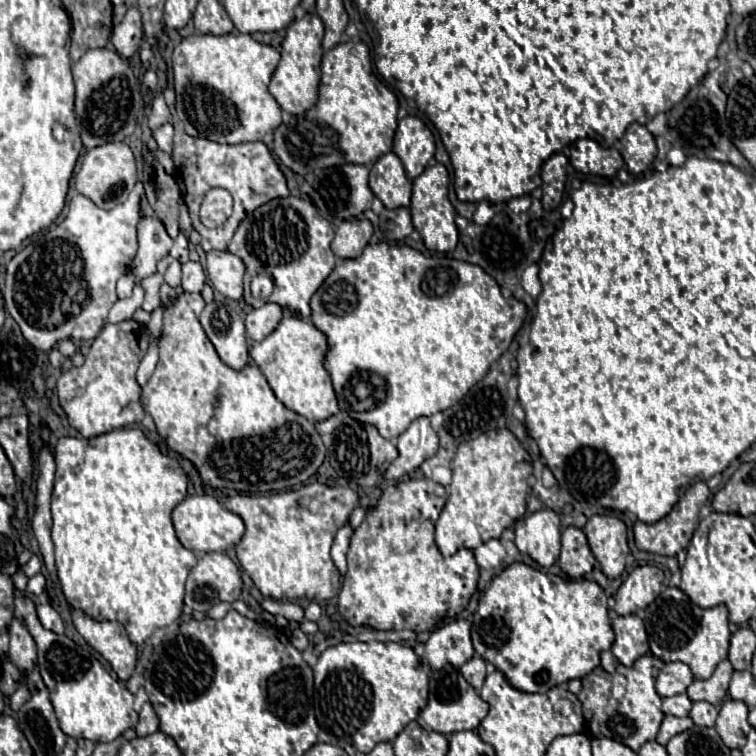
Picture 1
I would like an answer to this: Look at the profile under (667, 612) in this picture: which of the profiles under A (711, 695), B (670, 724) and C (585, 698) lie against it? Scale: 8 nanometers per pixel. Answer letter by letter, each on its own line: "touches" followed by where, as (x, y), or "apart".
A: touches (712, 672)
B: apart
C: touches (656, 656)

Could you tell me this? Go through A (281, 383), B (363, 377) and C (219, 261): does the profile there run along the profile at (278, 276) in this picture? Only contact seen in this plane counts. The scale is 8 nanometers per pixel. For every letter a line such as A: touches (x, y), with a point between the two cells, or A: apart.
A: touches (298, 316)
B: touches (318, 288)
C: touches (242, 263)

